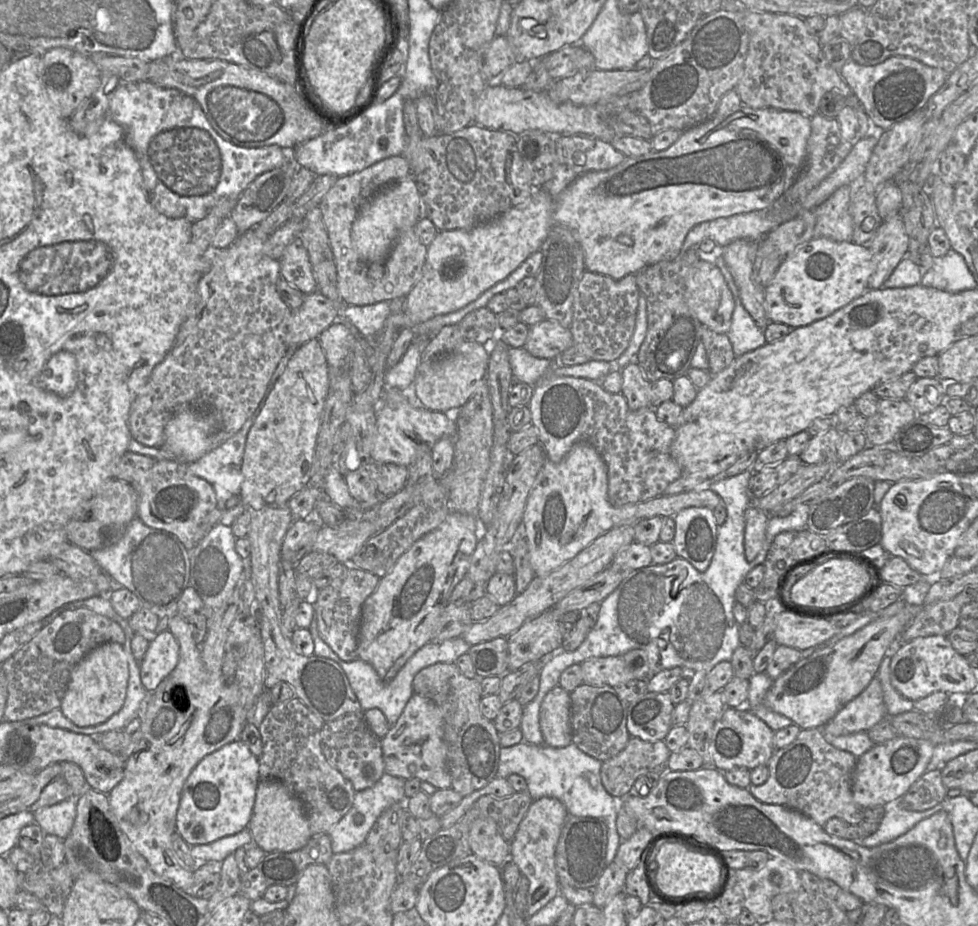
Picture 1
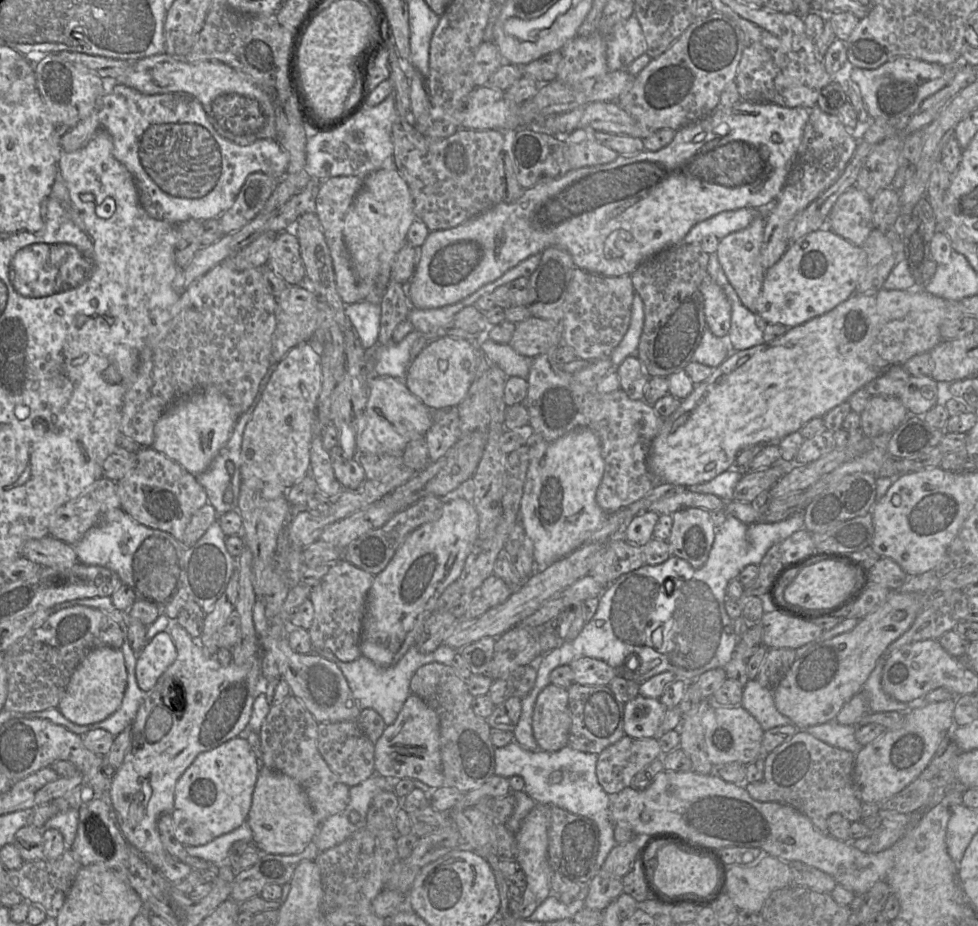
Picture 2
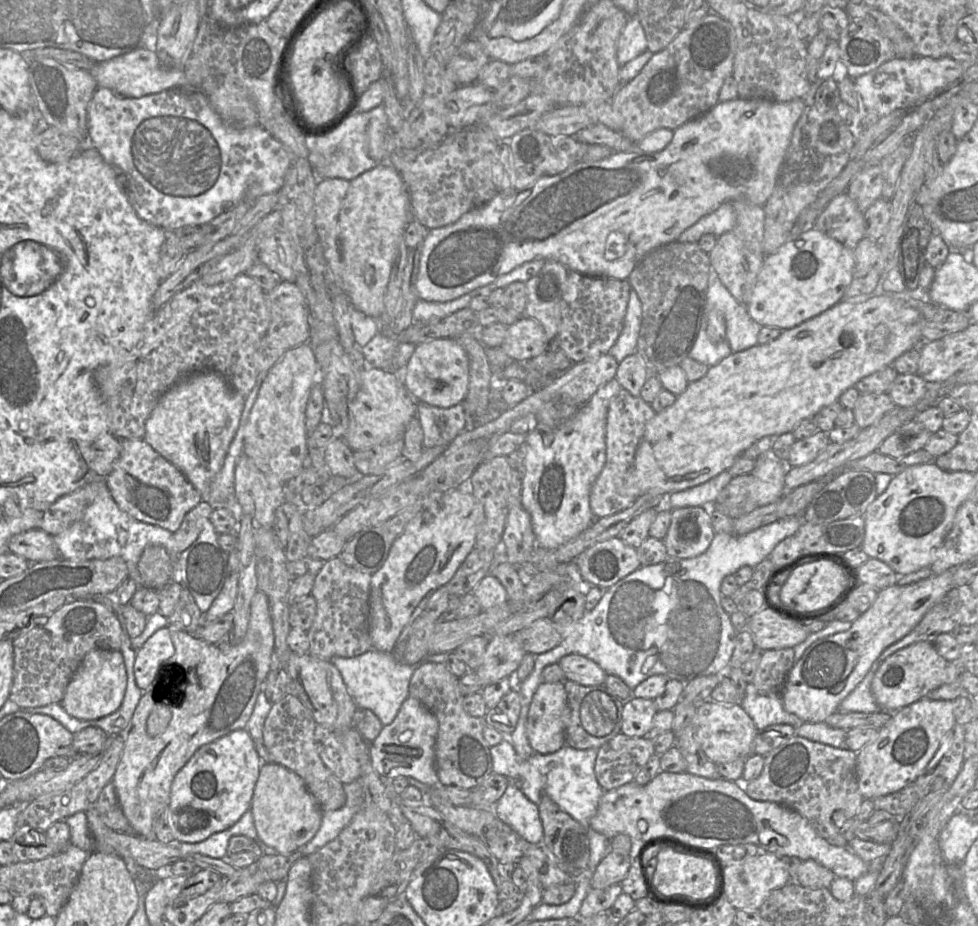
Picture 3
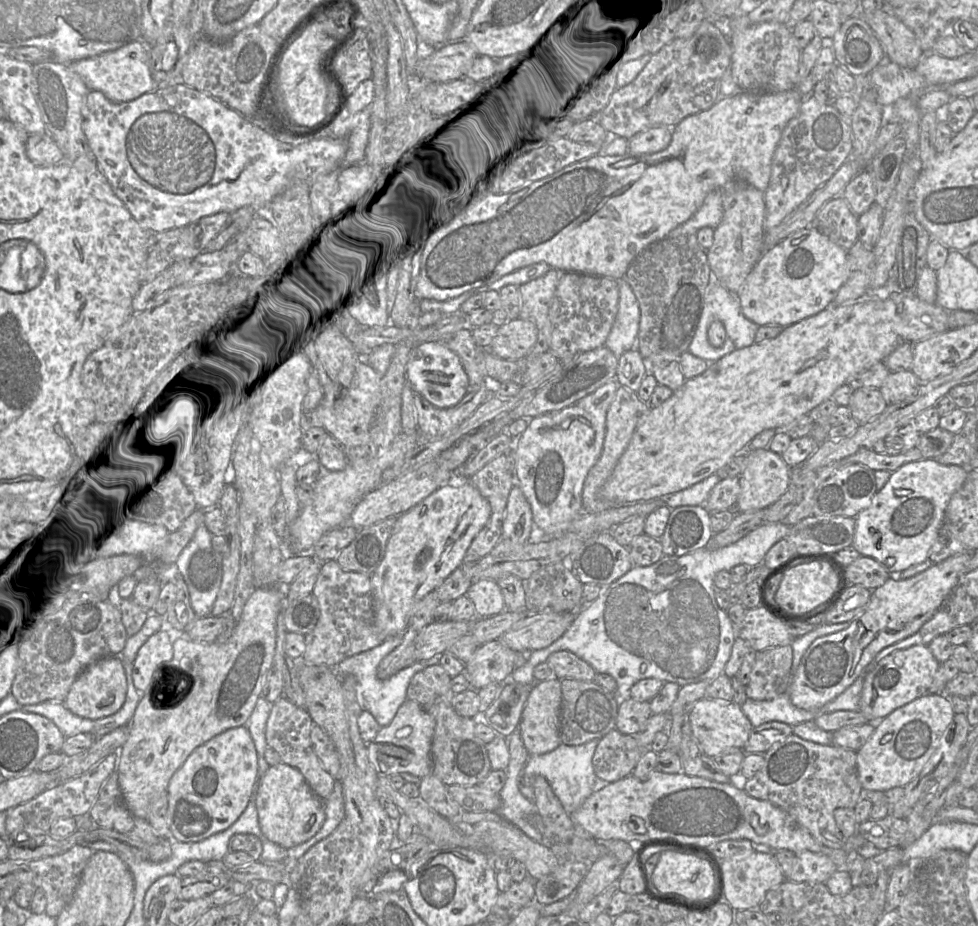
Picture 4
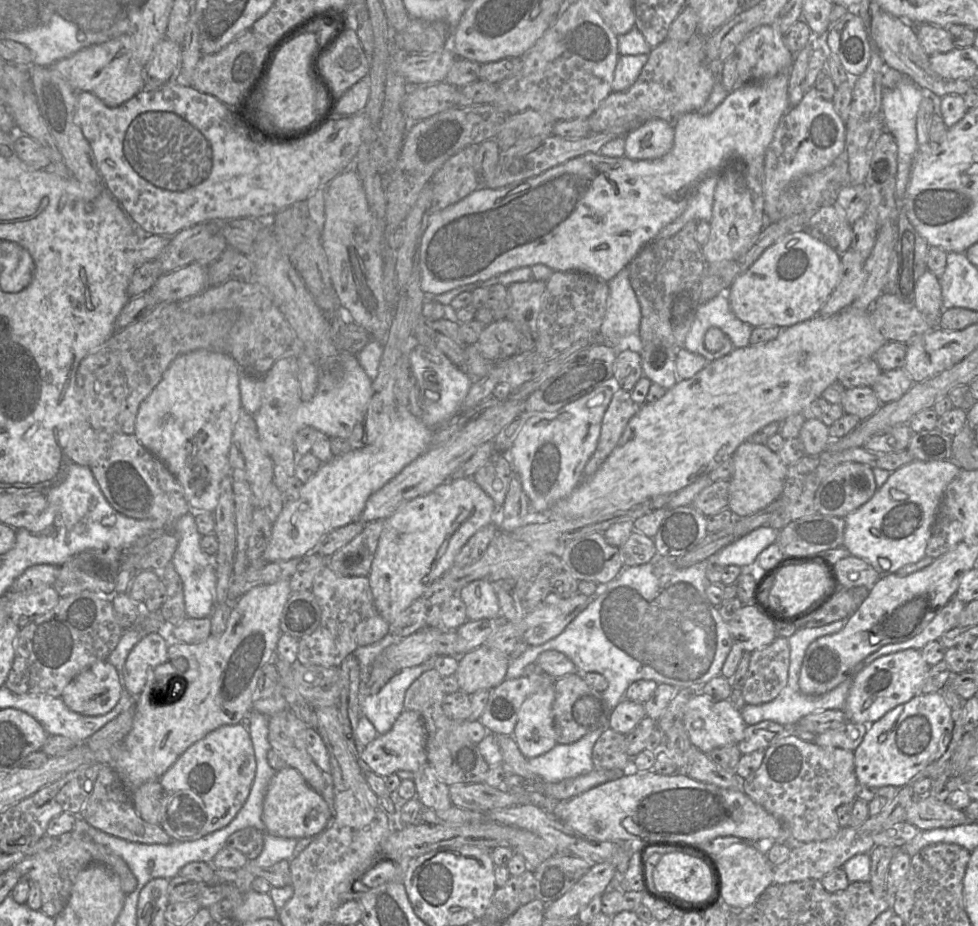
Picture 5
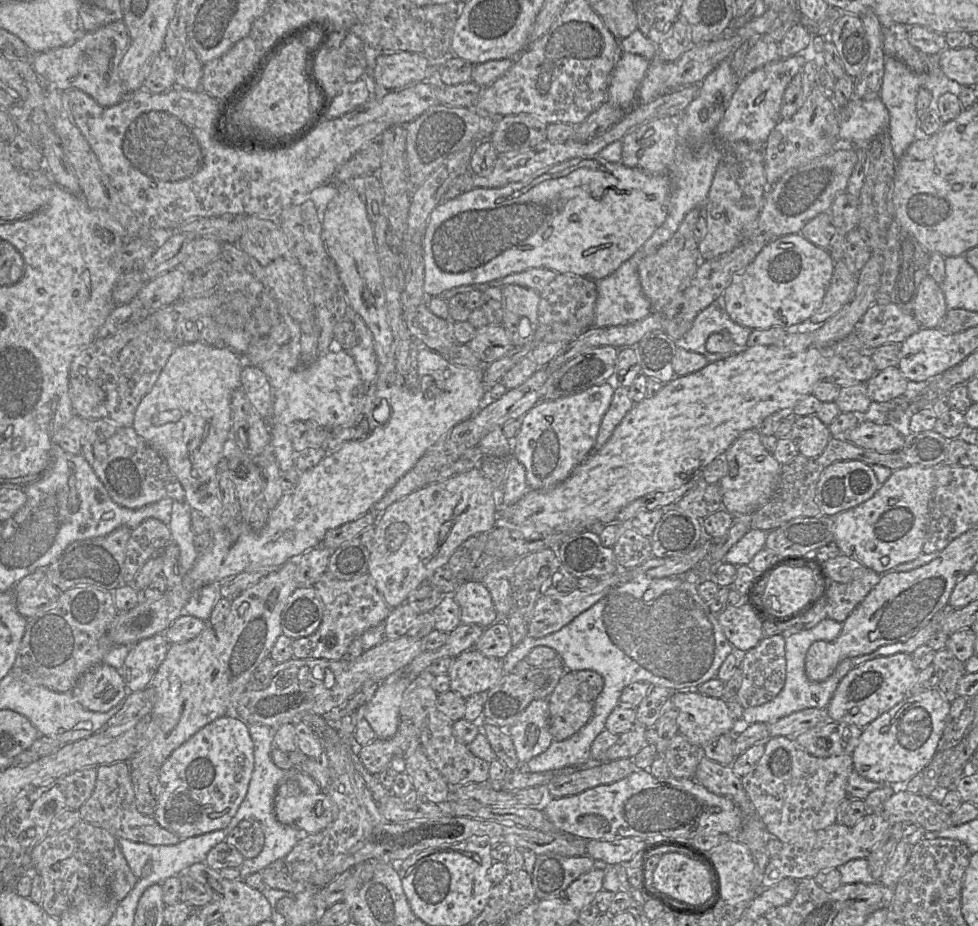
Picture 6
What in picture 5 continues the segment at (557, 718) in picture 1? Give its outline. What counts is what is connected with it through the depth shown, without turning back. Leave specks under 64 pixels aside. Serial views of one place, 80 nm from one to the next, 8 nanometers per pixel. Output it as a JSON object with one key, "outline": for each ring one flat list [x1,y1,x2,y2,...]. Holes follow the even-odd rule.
{"outline":[[550,685,528,697,518,714,513,738,526,759,549,752,556,744,553,702,555,687]]}

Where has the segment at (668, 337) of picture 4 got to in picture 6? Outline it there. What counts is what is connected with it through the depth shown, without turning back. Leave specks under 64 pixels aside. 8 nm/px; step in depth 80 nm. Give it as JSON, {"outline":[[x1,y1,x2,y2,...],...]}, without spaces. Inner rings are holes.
{"outline":[[689,212,685,215,673,237,659,247,654,254,645,257,638,267,641,287,645,296,650,301,652,312,664,313,667,317,674,317,678,314,684,302,684,293,686,289,691,285,695,278,698,267,705,261,699,251,699,242,696,241,694,236,694,228,697,221,690,221,688,224,684,223,687,215,689,215]]}

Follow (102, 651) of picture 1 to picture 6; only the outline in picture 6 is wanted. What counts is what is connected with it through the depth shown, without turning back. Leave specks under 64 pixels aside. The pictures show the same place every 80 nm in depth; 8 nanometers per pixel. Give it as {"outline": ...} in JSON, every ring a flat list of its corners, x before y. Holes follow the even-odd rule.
{"outline":[[100,663,81,676,71,694,83,708,107,712,124,701,129,692,119,670]]}

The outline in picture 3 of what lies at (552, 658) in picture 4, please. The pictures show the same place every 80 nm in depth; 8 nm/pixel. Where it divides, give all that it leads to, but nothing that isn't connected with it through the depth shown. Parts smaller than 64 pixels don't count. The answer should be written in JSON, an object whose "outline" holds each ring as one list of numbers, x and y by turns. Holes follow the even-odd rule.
{"outline":[[578,654,563,656,558,665,565,674,566,680,583,686,603,685,606,672,594,661]]}

